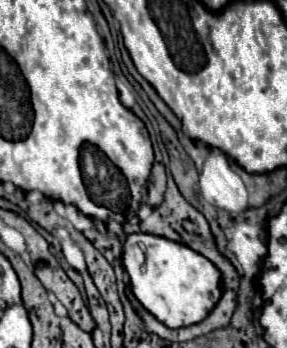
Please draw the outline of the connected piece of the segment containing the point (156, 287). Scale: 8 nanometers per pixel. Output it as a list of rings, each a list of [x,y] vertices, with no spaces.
[[[148,232],[128,234],[122,262],[130,276],[132,294],[168,328],[182,328],[200,322],[220,300],[218,268],[188,246],[172,242],[164,236],[154,236]]]

